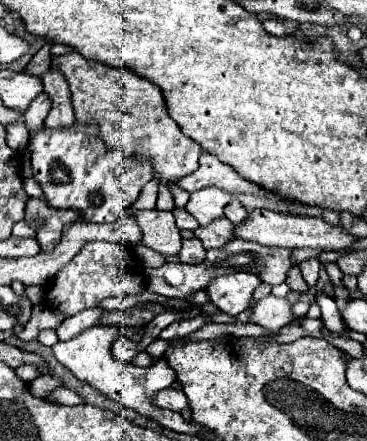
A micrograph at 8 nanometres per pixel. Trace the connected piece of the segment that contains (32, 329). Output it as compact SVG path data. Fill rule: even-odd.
M36 304L30 318L32 318L32 320L26 322L24 332L18 336L18 338L22 338L22 340L34 340L36 334L38 334L42 328L58 328L60 322L64 320L64 316L60 316L58 312L54 312L54 310L52 310L50 306L46 306L46 304Z

